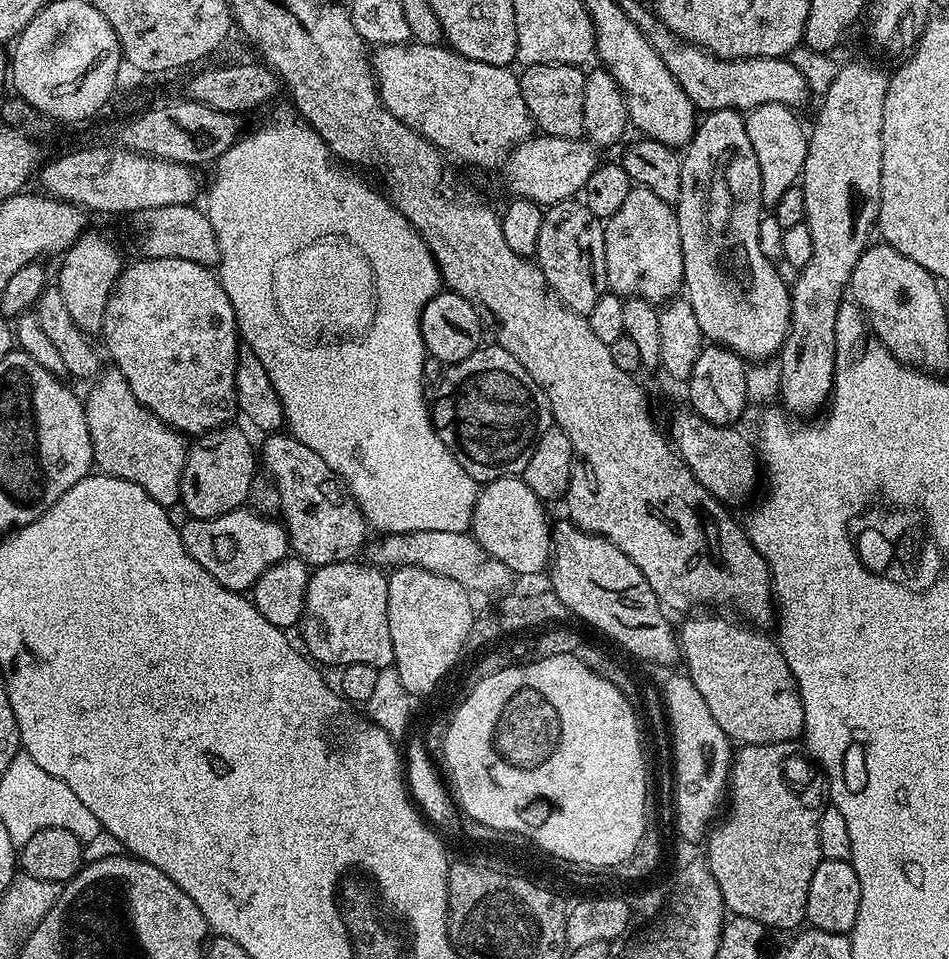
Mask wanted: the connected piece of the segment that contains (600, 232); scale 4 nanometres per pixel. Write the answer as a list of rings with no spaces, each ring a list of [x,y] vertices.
[[[576,198],[547,205],[534,257],[556,297],[570,310],[587,314],[609,291],[604,224]]]

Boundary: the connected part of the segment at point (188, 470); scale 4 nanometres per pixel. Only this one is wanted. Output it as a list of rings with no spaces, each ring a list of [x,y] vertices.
[[[225,426],[206,432],[203,436],[195,437],[194,443],[189,447],[186,466],[182,470],[182,486],[180,487],[180,502],[184,503],[186,510],[192,518],[209,520],[232,512],[235,508],[245,507],[250,494],[250,482],[258,475],[258,452],[248,441],[248,436],[240,428]]]

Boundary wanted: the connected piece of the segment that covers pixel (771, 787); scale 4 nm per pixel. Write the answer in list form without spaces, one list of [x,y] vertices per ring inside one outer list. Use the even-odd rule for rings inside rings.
[[[789,742],[786,744],[745,744],[735,753],[732,762],[732,775],[730,777],[730,803],[727,805],[728,817],[721,819],[709,831],[706,837],[708,844],[708,857],[706,863],[710,874],[714,874],[714,882],[718,882],[718,890],[722,890],[724,907],[731,915],[742,918],[754,918],[754,922],[763,924],[765,929],[772,928],[796,928],[799,929],[805,923],[806,898],[810,894],[810,878],[814,878],[814,870],[818,870],[820,861],[820,847],[818,846],[818,822],[820,815],[826,807],[826,777],[819,767],[806,755],[799,743]]]

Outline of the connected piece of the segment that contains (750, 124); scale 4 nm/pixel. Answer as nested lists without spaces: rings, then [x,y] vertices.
[[[764,103],[745,115],[746,134],[749,135],[762,170],[764,197],[761,207],[766,210],[774,210],[778,198],[782,198],[786,190],[795,187],[803,175],[810,138],[795,112],[797,111],[791,105]]]

